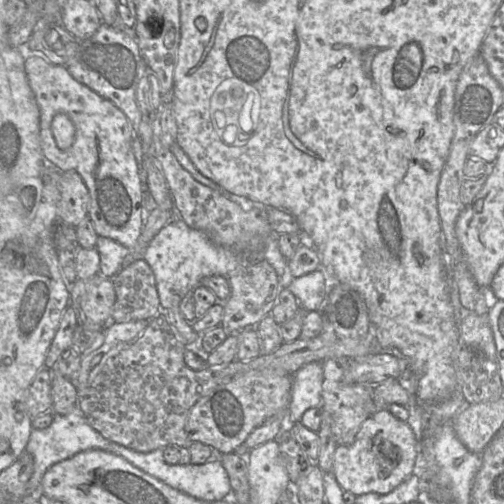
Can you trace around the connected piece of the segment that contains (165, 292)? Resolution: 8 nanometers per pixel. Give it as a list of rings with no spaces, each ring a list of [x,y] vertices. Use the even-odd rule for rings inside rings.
[[[173,218],[150,241],[143,259],[151,267],[159,294],[161,311],[171,307],[171,295],[177,294],[183,298],[193,290],[204,277],[221,275],[228,278],[228,274],[240,267],[247,267],[257,260],[265,259],[281,278],[286,272],[288,260],[281,254],[277,236],[272,233],[265,241],[262,254],[237,253],[234,250],[220,246],[213,242],[206,233],[189,227],[180,218]]]

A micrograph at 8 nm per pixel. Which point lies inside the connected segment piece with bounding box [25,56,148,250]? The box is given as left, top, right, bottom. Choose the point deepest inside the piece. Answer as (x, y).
(102, 154)

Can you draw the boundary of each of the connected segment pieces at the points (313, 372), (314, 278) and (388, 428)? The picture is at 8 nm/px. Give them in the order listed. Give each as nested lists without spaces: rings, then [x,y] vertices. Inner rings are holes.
[[[322,362],[308,363],[295,372],[288,407],[288,423],[301,421],[308,409],[321,406],[323,380]]]
[[[316,269],[303,276],[293,278],[287,288],[294,294],[304,310],[322,312],[326,293],[325,279],[321,270]]]
[[[387,408],[375,411],[361,425],[354,441],[349,445],[337,445],[332,473],[344,491],[356,497],[366,493],[388,494],[416,471],[419,440],[412,427],[396,418]]]

